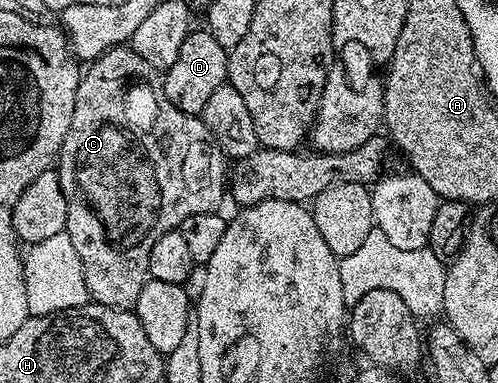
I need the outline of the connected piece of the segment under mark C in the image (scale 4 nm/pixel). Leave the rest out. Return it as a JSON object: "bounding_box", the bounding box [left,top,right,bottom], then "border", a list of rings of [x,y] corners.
{"bounding_box":[56,45,228,311],"border":[[[128,45],[114,47],[104,52],[85,68],[78,88],[76,89],[76,109],[72,113],[72,125],[68,129],[68,137],[64,137],[62,151],[56,160],[58,180],[62,192],[68,196],[68,217],[66,218],[66,234],[72,237],[72,245],[76,245],[76,253],[80,253],[80,265],[84,265],[84,281],[88,285],[88,293],[93,302],[109,307],[118,307],[121,311],[129,311],[140,297],[140,289],[144,289],[146,280],[150,278],[148,269],[148,253],[152,253],[152,245],[164,237],[164,233],[181,228],[184,217],[192,217],[192,213],[208,213],[221,208],[222,198],[228,195],[228,157],[212,137],[212,133],[203,125],[196,115],[186,115],[168,97],[162,88],[163,76],[144,57],[140,57]]]}

